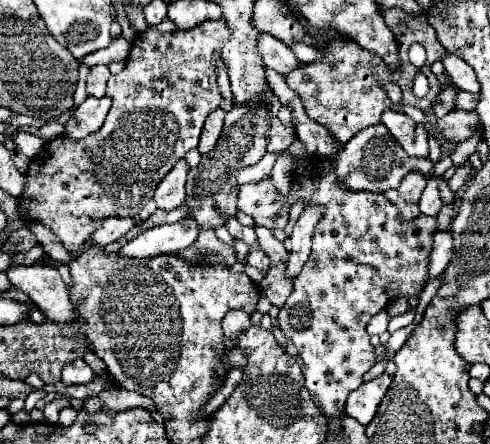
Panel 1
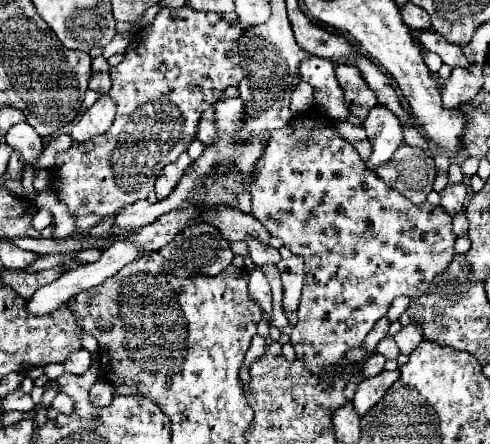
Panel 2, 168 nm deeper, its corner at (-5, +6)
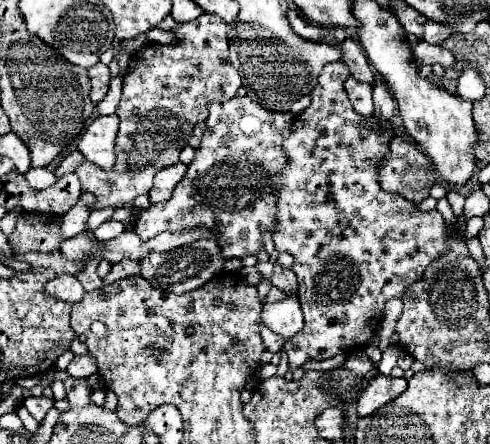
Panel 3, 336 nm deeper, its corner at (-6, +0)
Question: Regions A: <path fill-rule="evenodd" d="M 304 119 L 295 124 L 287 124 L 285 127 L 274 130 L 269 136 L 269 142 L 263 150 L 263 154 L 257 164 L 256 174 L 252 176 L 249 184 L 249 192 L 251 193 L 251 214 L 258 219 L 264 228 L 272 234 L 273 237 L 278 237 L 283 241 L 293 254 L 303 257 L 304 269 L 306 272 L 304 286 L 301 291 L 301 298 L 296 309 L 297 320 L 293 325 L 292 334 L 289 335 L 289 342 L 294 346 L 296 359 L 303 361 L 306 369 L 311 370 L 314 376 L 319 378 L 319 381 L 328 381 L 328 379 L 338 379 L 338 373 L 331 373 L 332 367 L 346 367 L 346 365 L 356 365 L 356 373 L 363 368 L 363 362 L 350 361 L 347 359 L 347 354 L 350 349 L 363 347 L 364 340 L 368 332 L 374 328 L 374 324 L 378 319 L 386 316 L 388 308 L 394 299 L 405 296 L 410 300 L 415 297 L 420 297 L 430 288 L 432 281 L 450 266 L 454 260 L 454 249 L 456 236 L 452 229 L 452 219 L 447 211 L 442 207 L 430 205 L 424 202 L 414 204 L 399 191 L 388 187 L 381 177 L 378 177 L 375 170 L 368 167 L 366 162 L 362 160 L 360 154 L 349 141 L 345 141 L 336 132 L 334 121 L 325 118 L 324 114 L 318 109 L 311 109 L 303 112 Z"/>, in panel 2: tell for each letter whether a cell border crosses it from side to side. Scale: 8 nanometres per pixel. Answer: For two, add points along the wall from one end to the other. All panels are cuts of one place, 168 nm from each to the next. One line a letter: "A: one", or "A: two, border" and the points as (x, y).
A: one

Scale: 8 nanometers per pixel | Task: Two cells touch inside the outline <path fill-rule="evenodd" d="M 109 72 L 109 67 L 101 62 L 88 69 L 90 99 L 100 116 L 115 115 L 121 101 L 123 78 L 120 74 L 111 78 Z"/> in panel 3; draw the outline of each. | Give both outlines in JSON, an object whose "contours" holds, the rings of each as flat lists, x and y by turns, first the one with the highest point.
{"contours":[[[101,62,96,63,95,66,88,69,88,76,90,79,90,99,93,104,97,104,103,97,106,97,107,90,109,89,109,81,111,81,110,70,107,65]],[[120,74,112,77,111,81,109,81,109,89,107,90,106,97,103,97,104,99,96,104,96,109,100,116,115,115,116,108,121,101,122,86,123,78]]]}

